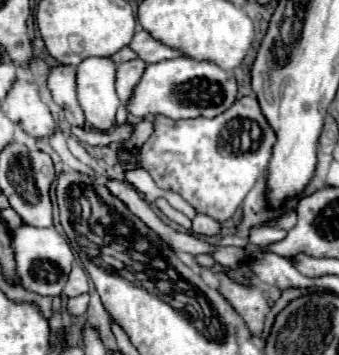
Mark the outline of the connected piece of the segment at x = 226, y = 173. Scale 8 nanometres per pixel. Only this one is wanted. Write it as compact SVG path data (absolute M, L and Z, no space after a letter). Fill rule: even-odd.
M254 95L238 99L228 111L212 119L196 117L196 119L174 121L164 115L154 115L152 123L154 123L154 133L138 151L140 165L152 175L152 179L160 189L182 195L196 209L196 213L204 213L216 219L218 223L228 221L236 213L248 191L254 187L256 179L266 171L272 155L272 145L276 141L274 131L260 113ZM236 117L258 123L262 129L262 137L258 139L258 143L252 143L246 149L242 147L242 151L234 153L232 145L226 143L224 147L220 147L218 141L224 125Z

